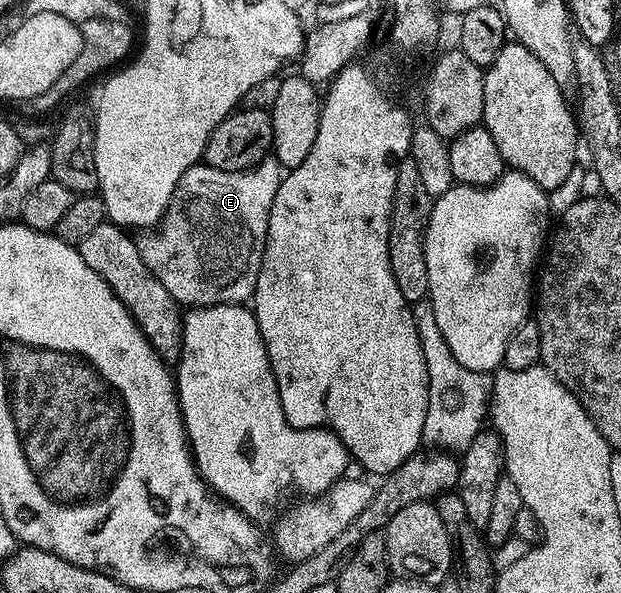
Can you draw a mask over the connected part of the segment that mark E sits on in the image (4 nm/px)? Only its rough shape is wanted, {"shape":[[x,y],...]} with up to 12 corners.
{"shape":[[196,165],[137,242],[184,308],[254,296],[280,168]]}

